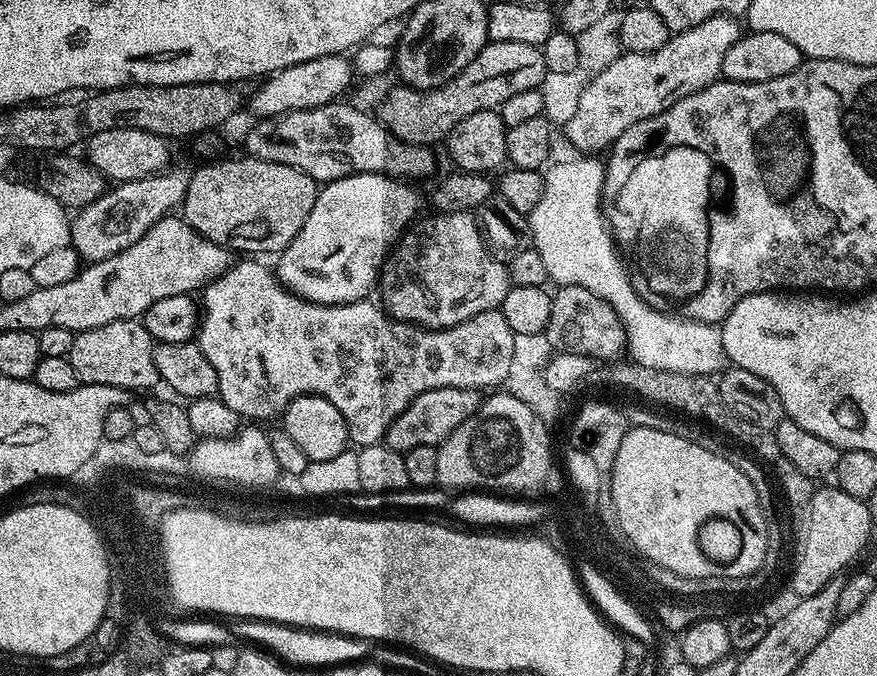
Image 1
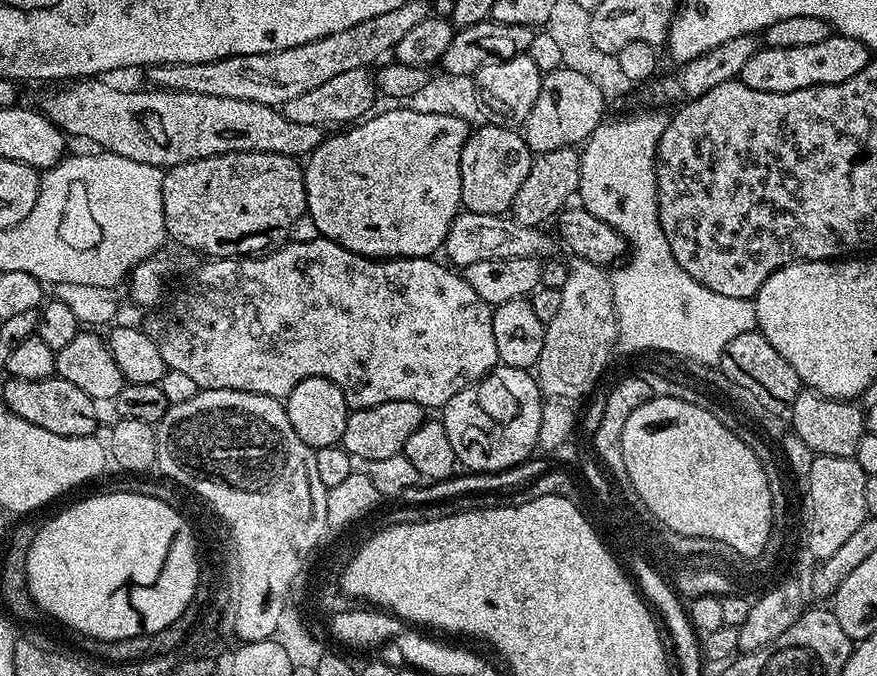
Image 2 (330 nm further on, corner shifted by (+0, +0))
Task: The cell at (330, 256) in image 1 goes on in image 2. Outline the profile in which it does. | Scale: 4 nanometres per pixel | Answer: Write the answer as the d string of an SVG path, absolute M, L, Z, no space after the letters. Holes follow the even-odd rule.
M400 107L390 110L389 113L369 115L367 118L351 125L347 130L337 131L340 132L337 136L329 135L316 147L316 151L307 157L306 163L303 165L306 202L308 203L307 215L310 217L310 220L312 216L313 226L320 231L317 233L323 239L338 242L338 246L363 256L371 256L373 258L435 257L443 249L446 234L450 230L454 218L462 208L460 203L460 195L462 194L460 163L462 162L462 146L468 138L469 131L470 124L462 118L452 117L450 114L422 114L415 110Z

